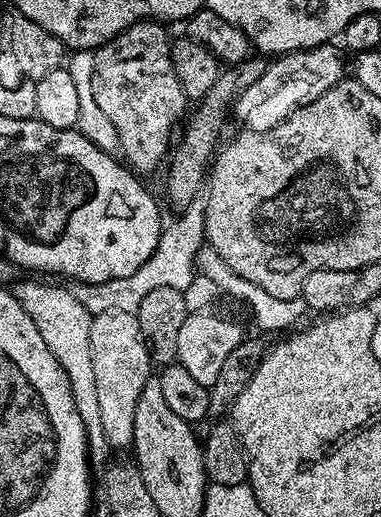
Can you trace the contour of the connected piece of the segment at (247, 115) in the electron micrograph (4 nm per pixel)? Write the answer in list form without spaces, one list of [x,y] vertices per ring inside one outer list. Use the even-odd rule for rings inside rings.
[[[328,43],[276,56],[268,64],[265,75],[261,75],[253,87],[245,87],[243,94],[235,100],[234,120],[236,117],[243,129],[253,129],[260,133],[277,127],[277,123],[281,123],[293,111],[313,103],[313,99],[321,99],[325,91],[337,87],[345,79],[343,57],[335,47]]]

